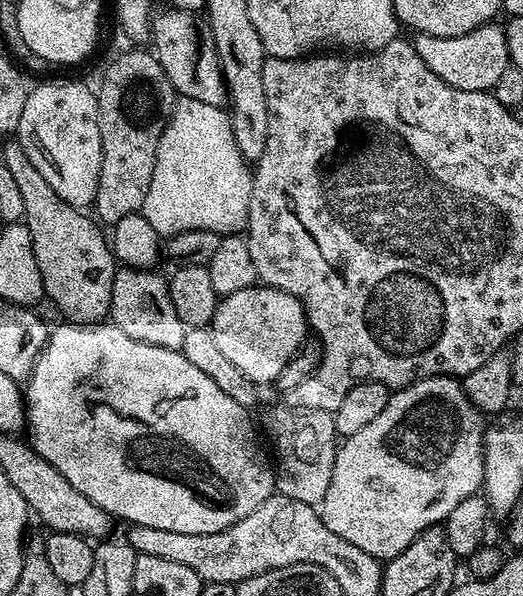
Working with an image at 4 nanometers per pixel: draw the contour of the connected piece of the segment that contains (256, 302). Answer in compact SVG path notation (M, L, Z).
M252 286L222 297L209 325L213 338L229 362L254 384L270 385L285 370L285 362L309 336L307 313L301 302L285 290Z

